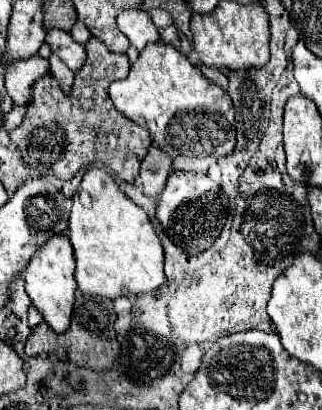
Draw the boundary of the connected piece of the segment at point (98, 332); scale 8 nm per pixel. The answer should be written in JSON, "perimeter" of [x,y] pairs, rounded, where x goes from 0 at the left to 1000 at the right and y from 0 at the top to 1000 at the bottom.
{"perimeter":[[[236,715],[236,754],[224,768],[224,798],[205,807],[205,817],[180,817],[143,788],[124,788],[112,802],[99,802],[99,817],[81,832],[75,861],[87,871],[174,866],[186,880],[224,880],[242,895],[267,895],[286,905],[335,905],[335,895],[373,866],[373,837],[354,802],[360,763],[348,744],[354,739],[342,729],[298,729],[298,724]]]}

